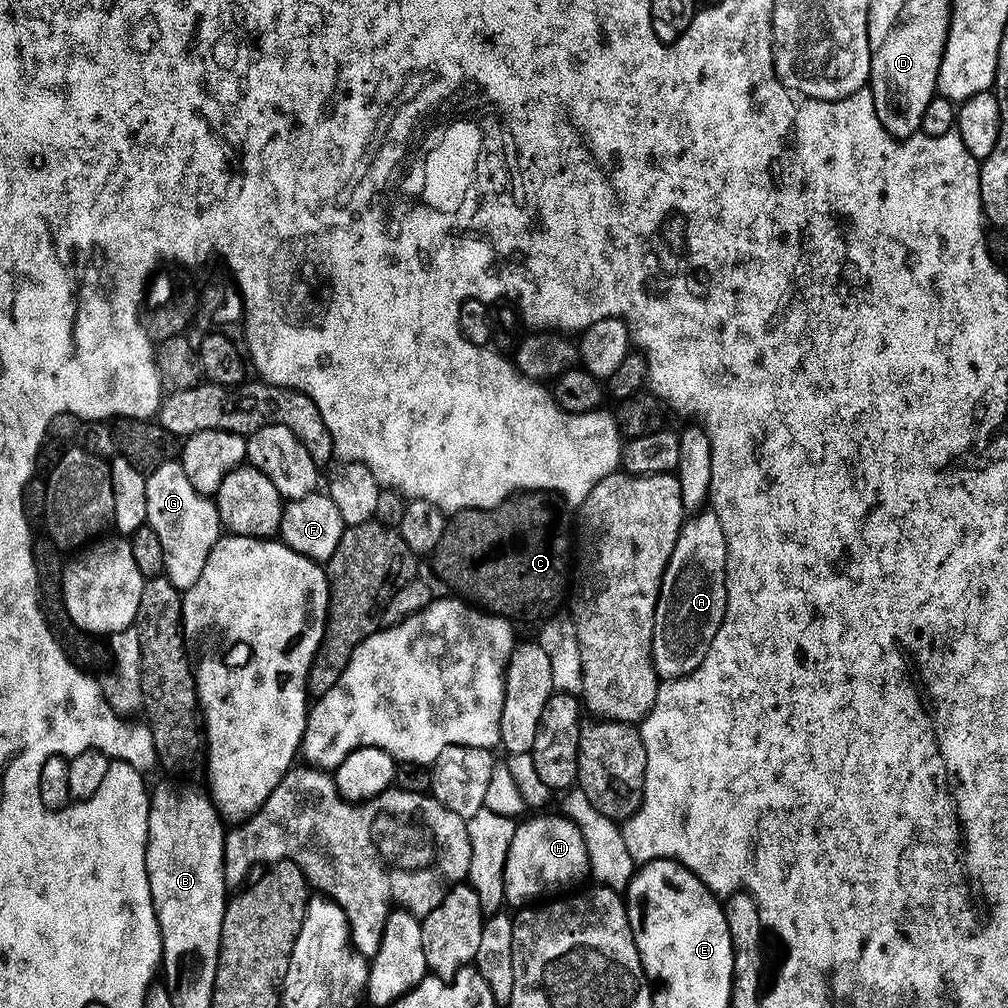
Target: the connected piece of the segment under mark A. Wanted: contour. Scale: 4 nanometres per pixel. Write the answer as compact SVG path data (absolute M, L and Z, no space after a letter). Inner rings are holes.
M704 510L689 519L680 532L671 558L670 583L662 604L662 638L664 634L664 668L672 672L681 668L681 673L691 674L699 670L712 650L717 634L728 618L728 532L715 511Z

